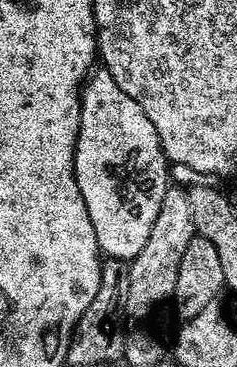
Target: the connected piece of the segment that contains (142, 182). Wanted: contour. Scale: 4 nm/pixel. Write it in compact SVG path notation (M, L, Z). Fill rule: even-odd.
M98 69L87 78L82 88L82 108L78 126L78 144L74 154L74 172L96 229L98 250L112 259L132 260L144 244L160 201L168 186L168 160L162 152L156 125L148 121L148 113L133 94L120 85L104 69Z

